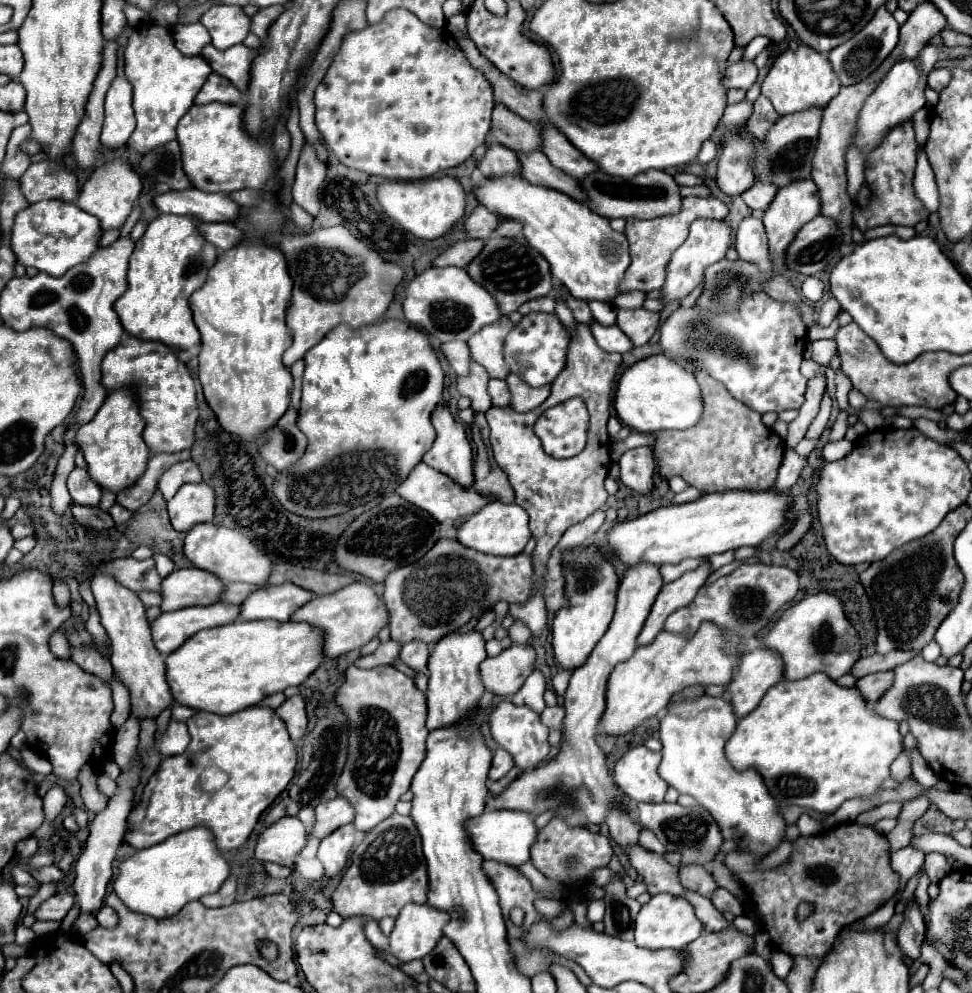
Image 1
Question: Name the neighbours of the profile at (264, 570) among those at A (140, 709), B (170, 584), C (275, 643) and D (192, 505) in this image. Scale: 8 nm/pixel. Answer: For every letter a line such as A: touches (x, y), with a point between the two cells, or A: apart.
A: apart
B: touches (209, 572)
C: apart
D: touches (199, 523)

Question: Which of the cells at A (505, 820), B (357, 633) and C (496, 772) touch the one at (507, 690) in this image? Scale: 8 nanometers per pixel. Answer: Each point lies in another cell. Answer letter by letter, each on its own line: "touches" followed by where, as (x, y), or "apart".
A: apart
B: apart
C: apart

